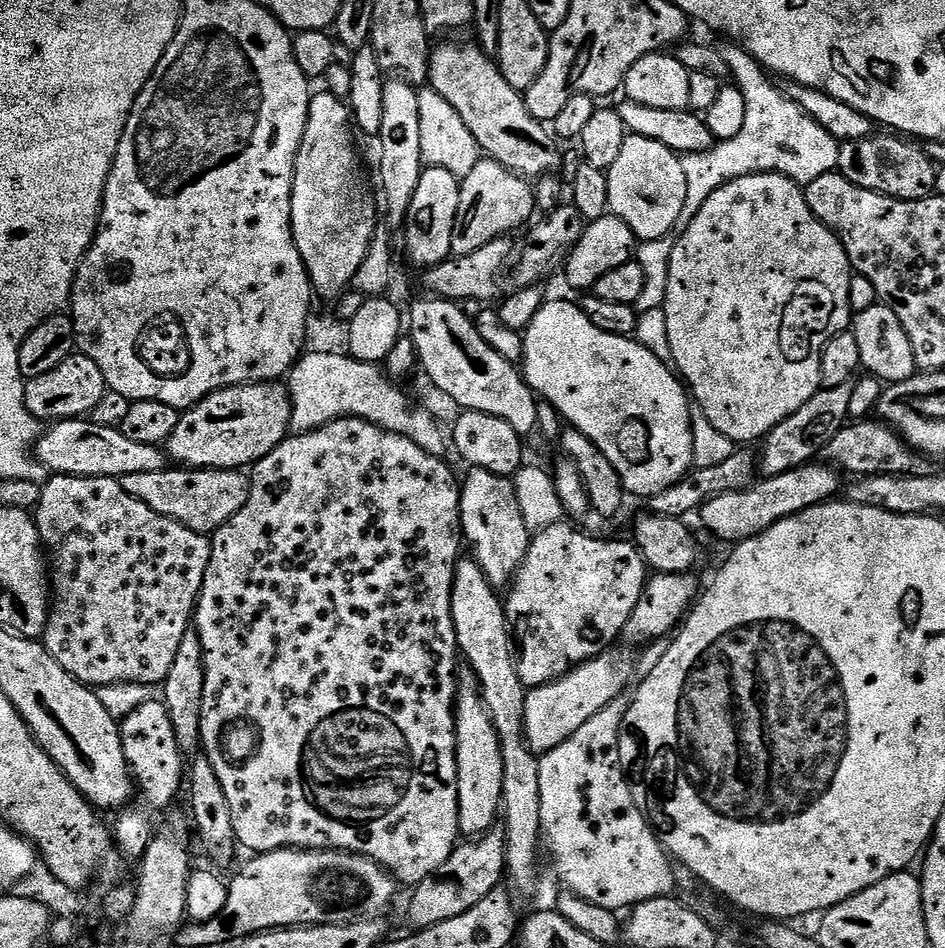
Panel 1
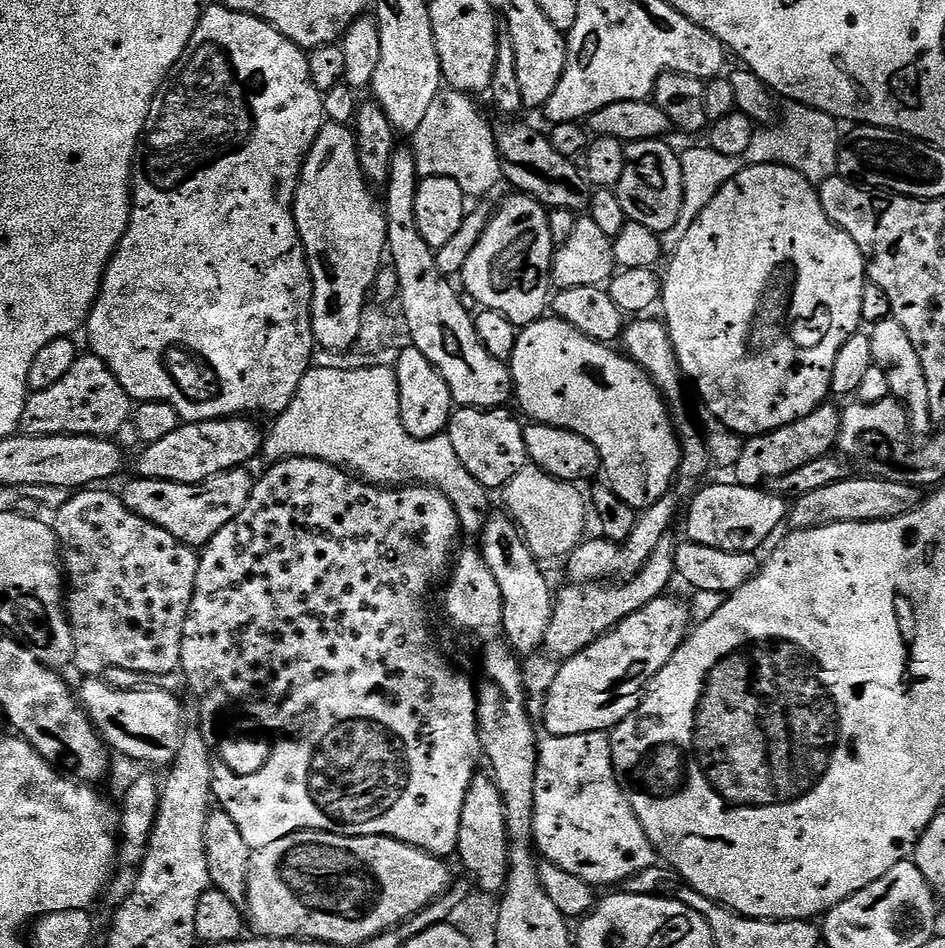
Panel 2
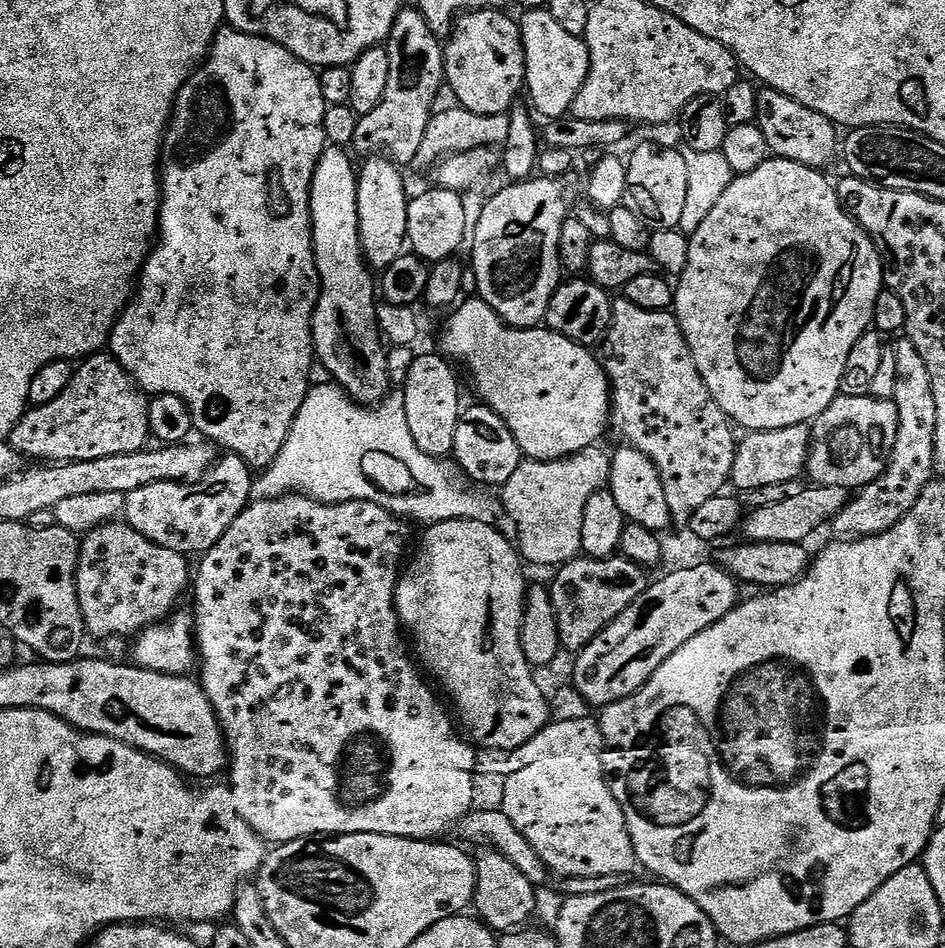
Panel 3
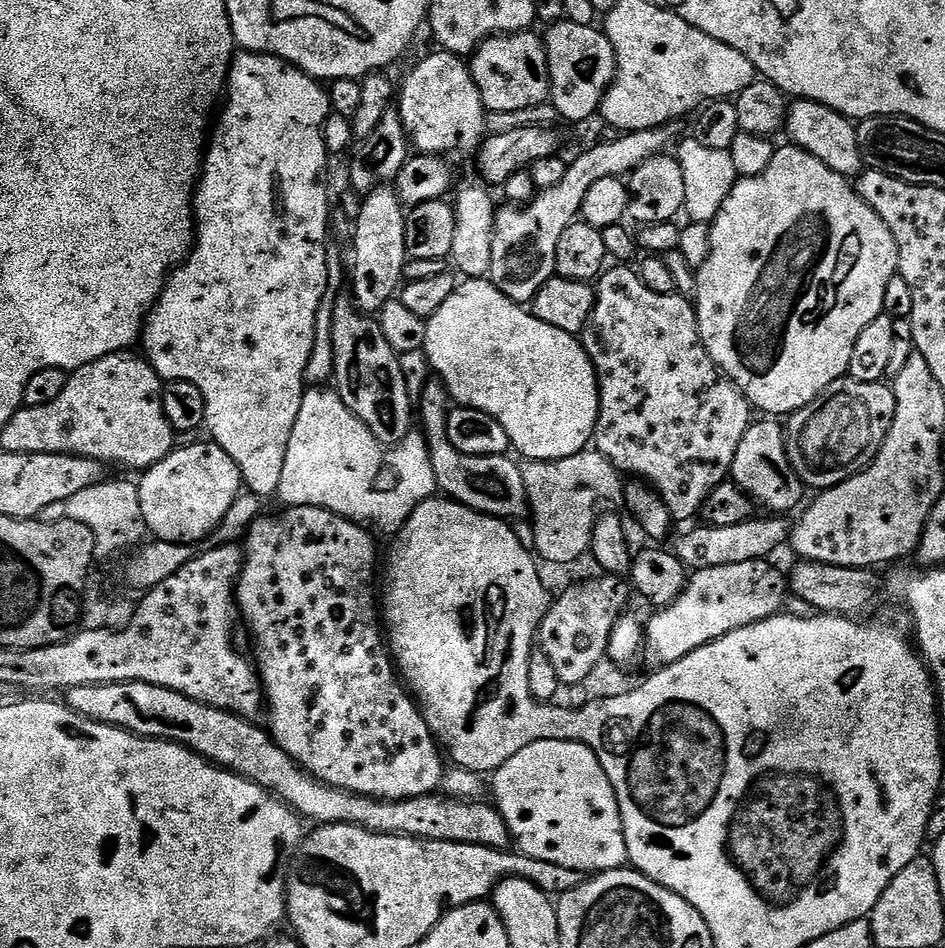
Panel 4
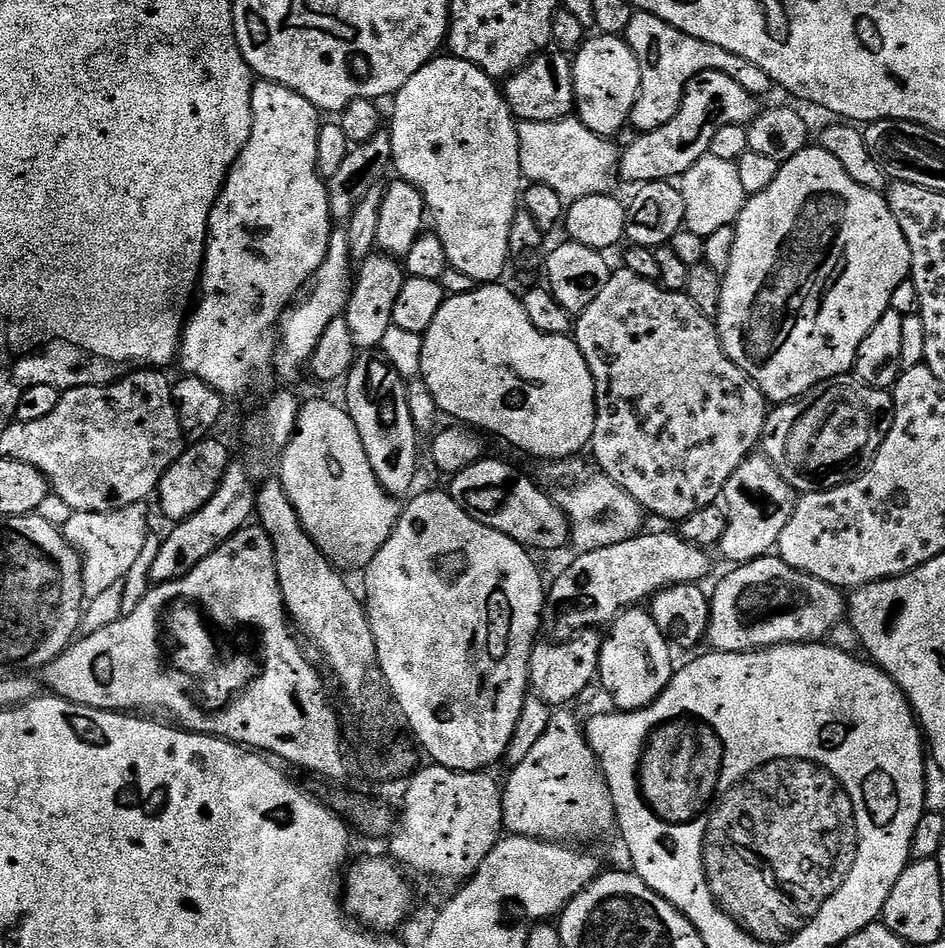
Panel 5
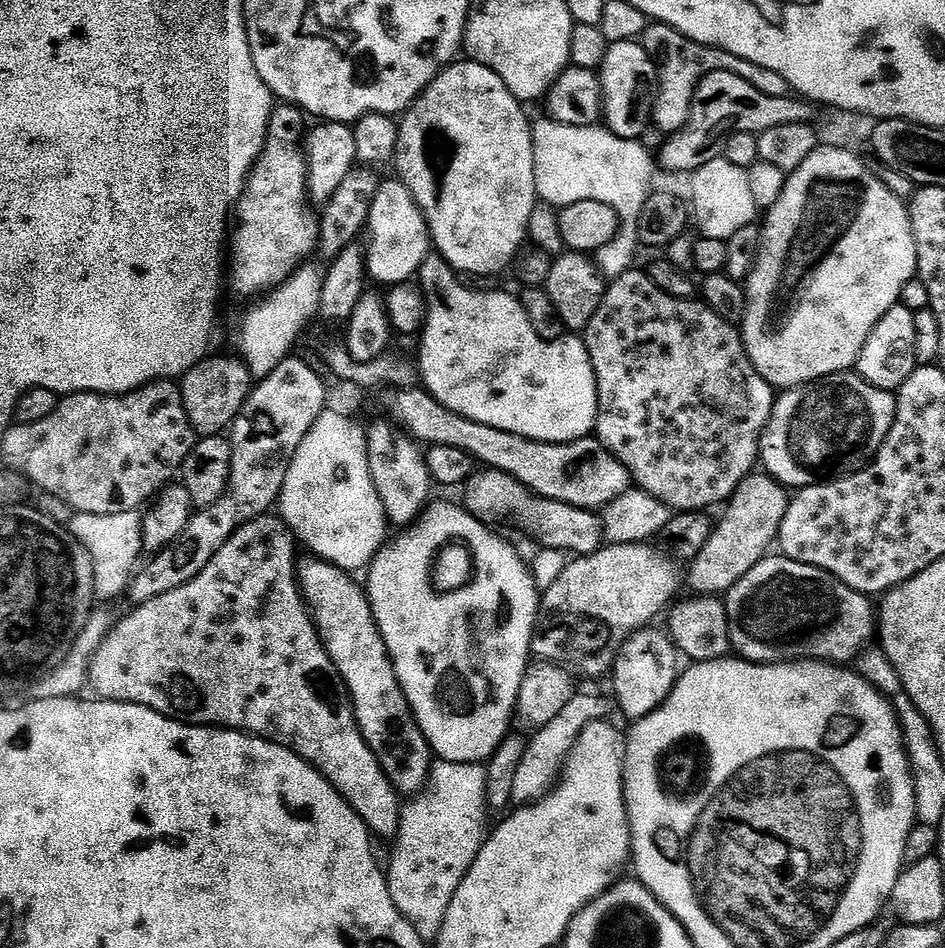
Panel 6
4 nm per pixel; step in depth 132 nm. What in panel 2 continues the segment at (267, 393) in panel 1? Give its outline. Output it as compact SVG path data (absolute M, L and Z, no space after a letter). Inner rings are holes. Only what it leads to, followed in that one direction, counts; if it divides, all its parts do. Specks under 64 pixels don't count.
M243 415L222 420L201 420L181 423L174 434L166 434L158 442L147 445L137 462L137 473L155 480L169 480L183 484L201 484L219 472L247 465L247 460L261 455L265 433L255 424L255 419Z

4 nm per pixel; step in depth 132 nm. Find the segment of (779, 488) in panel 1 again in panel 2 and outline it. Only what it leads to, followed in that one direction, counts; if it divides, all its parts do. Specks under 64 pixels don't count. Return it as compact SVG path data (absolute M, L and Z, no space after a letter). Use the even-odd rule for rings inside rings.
M735 482L712 484L702 489L692 500L686 516L687 539L727 552L751 552L757 549L787 519L787 499L780 493L763 487L742 487Z

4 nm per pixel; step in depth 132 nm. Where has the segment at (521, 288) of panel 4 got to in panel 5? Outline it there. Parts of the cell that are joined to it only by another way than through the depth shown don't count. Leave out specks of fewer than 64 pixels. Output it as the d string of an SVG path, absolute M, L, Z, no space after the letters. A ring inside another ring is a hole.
M699 72L686 86L682 102L678 106L678 114L674 114L670 122L658 126L652 132L639 133L635 137L637 140L625 152L623 149L619 153L619 179L633 180L633 185L636 186L648 184L651 180L675 181L686 170L690 170L690 166L698 158L709 155L710 142L714 134L722 130L722 126L747 126L761 108L761 101L742 90L742 86L738 86L738 82L734 82L734 78L730 78L725 72Z

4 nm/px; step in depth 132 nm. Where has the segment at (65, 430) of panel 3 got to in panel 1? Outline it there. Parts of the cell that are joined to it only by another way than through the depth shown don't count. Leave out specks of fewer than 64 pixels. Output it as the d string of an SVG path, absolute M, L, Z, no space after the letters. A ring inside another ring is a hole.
M73 354L70 358L66 358L66 362L62 362L62 366L50 370L50 374L42 374L38 378L27 381L24 385L24 401L30 410L30 414L37 420L41 422L59 422L87 417L103 402L104 395L109 395L109 392L106 378L102 378L102 370L98 370L98 366L94 366L94 362L90 358Z

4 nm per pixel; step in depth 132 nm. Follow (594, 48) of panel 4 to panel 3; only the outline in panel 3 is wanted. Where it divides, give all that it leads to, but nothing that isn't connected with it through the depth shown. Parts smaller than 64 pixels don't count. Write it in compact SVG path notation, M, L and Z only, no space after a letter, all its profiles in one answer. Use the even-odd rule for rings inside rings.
M530 8L523 15L524 17L519 17L518 23L526 58L526 74L524 75L526 93L528 92L529 98L532 99L531 107L537 113L540 111L548 120L559 120L560 117L571 113L572 102L588 76L590 66L588 45L581 37L570 34L570 30L565 30L559 22L554 22L554 18L544 8Z

